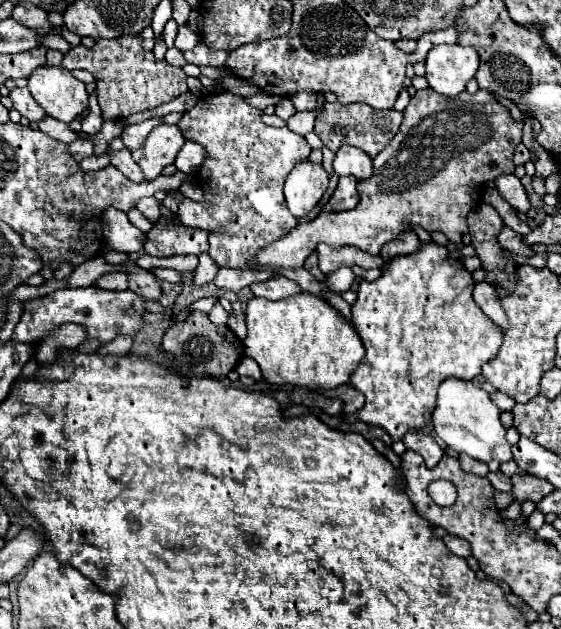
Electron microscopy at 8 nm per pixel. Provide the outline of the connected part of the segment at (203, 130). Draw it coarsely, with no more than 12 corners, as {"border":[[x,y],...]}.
{"border":[[228,91],[182,115],[208,153],[206,203],[218,265],[248,269],[296,223],[282,185],[310,145]]}

